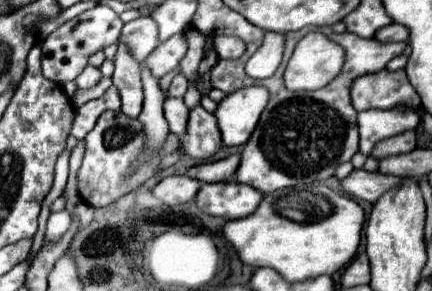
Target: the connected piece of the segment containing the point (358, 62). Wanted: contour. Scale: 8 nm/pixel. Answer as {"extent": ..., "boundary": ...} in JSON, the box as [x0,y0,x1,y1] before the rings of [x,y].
{"extent":[236,27,406,193],"boundary":[[[322,27],[320,31],[346,51],[340,75],[318,91],[288,91],[284,87],[282,73],[286,61],[294,51],[294,45],[306,35],[306,31],[300,29],[296,33],[286,33],[286,51],[282,65],[272,77],[260,81],[260,85],[270,89],[270,103],[262,123],[256,125],[252,137],[248,139],[242,151],[242,163],[236,171],[238,183],[256,187],[262,193],[270,193],[284,187],[308,185],[316,179],[332,177],[336,167],[340,163],[350,161],[352,155],[358,151],[358,125],[356,111],[350,103],[350,85],[356,77],[384,69],[390,59],[404,51],[406,43],[378,43],[376,39],[362,39],[350,31],[336,35],[330,27]]]}

